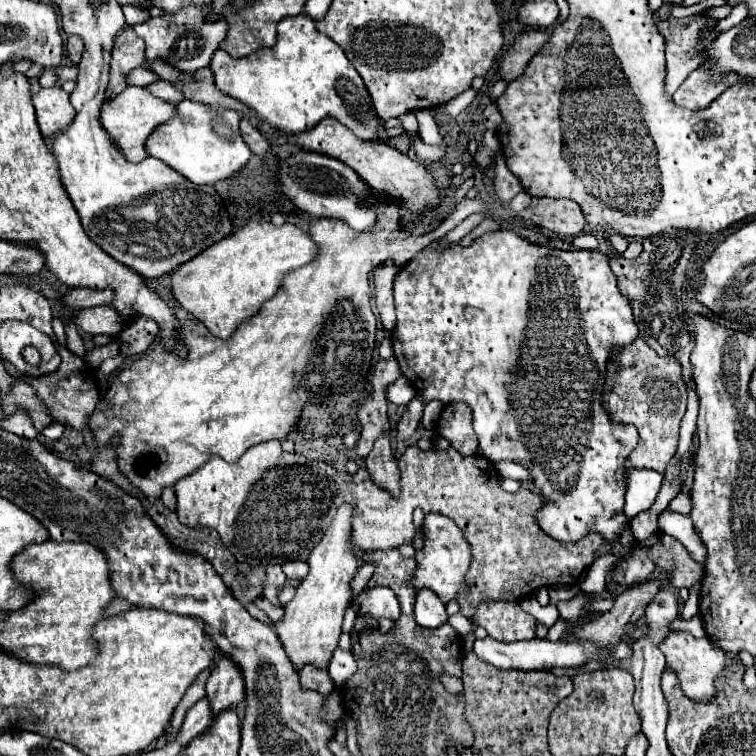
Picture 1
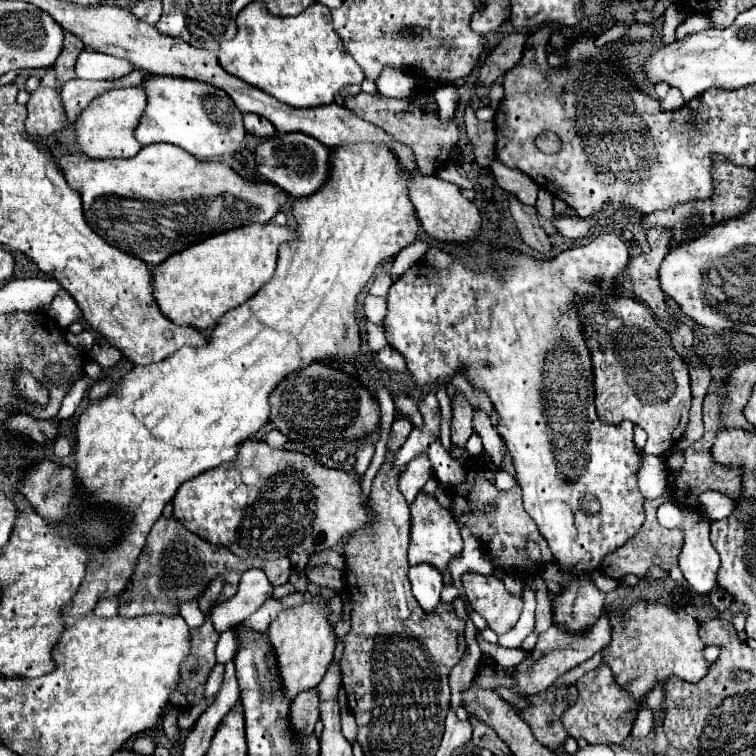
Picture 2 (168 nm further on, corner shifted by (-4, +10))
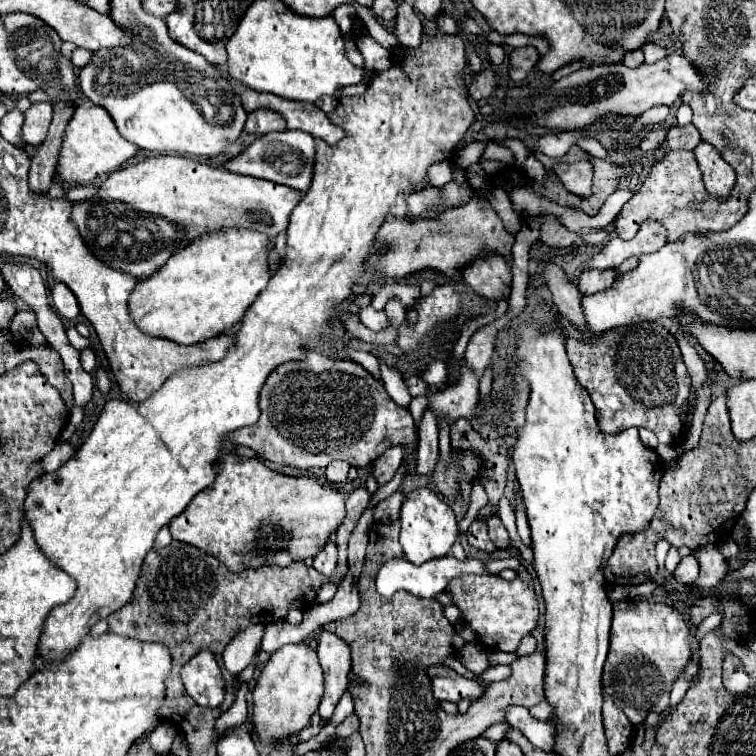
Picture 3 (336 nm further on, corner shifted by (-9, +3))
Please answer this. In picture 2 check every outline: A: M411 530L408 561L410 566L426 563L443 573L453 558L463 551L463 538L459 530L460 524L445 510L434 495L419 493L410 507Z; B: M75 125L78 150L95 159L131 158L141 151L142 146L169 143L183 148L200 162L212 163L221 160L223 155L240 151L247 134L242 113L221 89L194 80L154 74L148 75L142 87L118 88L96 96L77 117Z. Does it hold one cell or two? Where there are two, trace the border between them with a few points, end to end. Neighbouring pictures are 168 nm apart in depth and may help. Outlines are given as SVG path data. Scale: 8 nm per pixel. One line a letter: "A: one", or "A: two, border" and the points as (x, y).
A: one
B: two, border (142, 87), (147, 97), (147, 103), (134, 131), (134, 136), (142, 145)

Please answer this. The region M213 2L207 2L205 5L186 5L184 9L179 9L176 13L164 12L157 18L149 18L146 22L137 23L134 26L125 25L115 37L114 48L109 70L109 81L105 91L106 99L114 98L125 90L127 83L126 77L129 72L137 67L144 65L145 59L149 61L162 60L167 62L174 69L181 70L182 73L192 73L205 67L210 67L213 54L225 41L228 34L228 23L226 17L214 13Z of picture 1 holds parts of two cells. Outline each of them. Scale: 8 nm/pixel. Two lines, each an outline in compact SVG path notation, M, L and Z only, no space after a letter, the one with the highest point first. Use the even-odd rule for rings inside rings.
M213 2L205 5L186 5L176 13L164 12L157 18L149 18L146 22L137 23L133 27L136 34L146 44L146 59L162 60L182 73L192 73L210 67L213 54L225 41L228 34L226 17L214 13Z
M125 25L115 37L109 70L109 81L105 91L106 99L114 98L125 90L129 72L144 65L146 44L133 27Z

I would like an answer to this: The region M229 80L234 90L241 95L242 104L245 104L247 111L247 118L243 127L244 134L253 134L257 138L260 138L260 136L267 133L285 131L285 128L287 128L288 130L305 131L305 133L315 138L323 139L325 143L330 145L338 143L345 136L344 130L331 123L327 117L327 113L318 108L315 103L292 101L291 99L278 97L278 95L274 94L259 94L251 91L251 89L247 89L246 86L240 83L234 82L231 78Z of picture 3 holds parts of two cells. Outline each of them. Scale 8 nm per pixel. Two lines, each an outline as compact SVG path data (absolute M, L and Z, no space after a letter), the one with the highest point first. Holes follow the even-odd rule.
M229 78L234 90L241 95L242 104L247 112L259 108L270 108L283 115L288 130L305 131L315 138L320 138L330 145L344 138L344 130L331 123L327 113L318 108L315 103L298 102L278 97L274 94L259 94Z
M259 108L256 111L247 112L243 132L260 138L273 131L285 131L286 126L283 115L277 111L272 111L270 108Z

